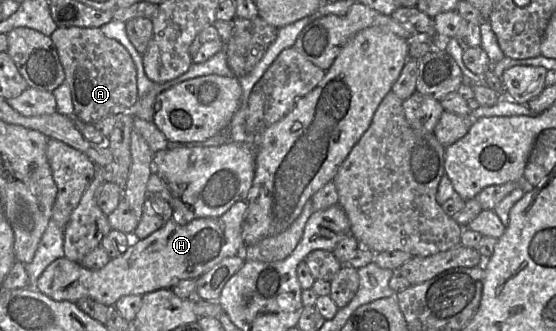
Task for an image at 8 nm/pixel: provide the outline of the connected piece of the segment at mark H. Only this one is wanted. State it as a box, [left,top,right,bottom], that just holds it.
[34,201,247,307]

